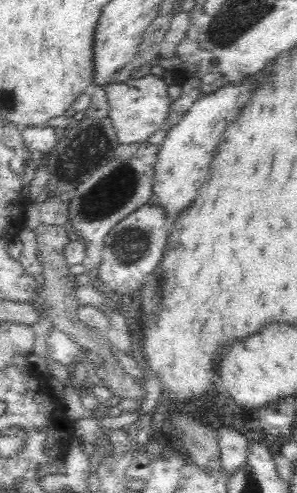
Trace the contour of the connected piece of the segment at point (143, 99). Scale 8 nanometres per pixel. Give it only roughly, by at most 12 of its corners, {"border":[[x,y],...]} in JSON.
{"border":[[151,74],[102,87],[120,147],[162,129],[172,102]]}

